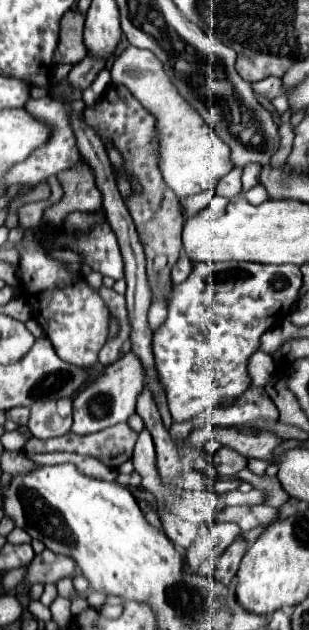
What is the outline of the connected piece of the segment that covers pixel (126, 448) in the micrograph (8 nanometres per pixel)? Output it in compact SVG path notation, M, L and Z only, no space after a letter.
M119 423L115 427L107 427L99 433L91 433L91 435L75 435L75 433L67 433L63 437L55 437L55 439L47 439L41 441L37 437L31 437L29 429L25 425L21 425L17 429L19 433L23 433L27 437L27 443L23 447L23 451L27 451L27 455L37 455L37 453L53 453L53 451L67 451L67 453L79 453L79 455L89 455L99 459L101 463L117 469L119 465L123 465L125 461L129 461L133 457L133 447L137 441L137 433L127 425L127 423Z

